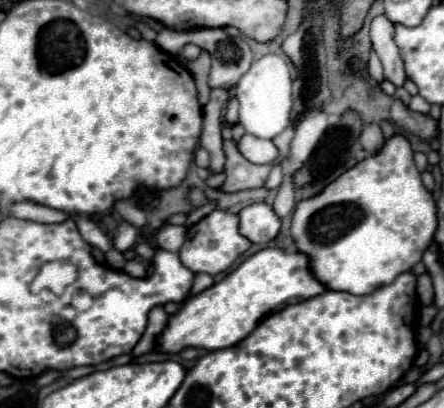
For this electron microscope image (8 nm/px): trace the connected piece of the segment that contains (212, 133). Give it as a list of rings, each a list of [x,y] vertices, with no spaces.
[[[219,89],[219,93],[211,93],[211,101],[203,107],[203,131],[201,131],[201,147],[211,155],[211,171],[223,169],[223,147],[221,147],[221,109],[229,99],[227,89]]]

